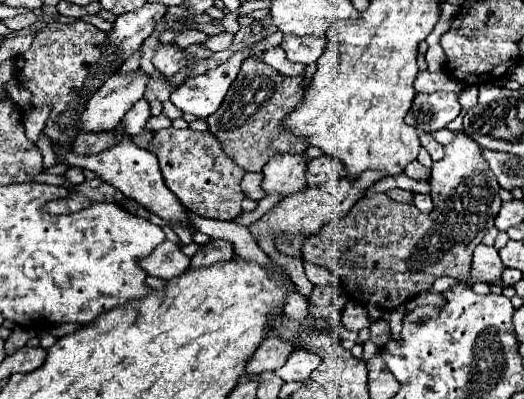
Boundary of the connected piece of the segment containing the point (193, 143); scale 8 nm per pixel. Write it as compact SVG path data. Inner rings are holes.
M191 128L157 130L149 150L159 160L167 188L181 200L187 210L215 220L233 220L241 214L241 200L245 194L241 192L239 182L243 180L245 172L235 166L227 154L223 154L219 140L211 132L193 132Z

